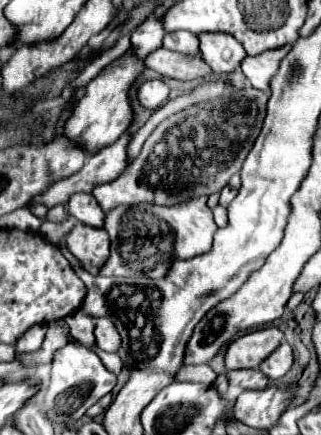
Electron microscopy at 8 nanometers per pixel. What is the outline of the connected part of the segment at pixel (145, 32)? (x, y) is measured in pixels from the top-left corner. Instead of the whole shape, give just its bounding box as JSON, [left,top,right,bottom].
[131,17,165,59]

